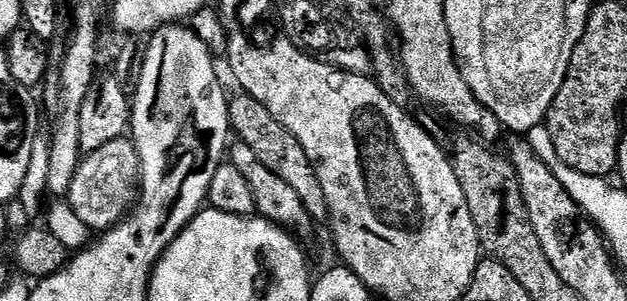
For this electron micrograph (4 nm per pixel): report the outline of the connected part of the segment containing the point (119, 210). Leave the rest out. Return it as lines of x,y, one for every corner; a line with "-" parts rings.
130,138
114,140
96,152
88,152
82,157
79,169
73,175
72,188
66,196
66,203
89,226
92,233
102,234
108,228
121,223
124,216
130,213
140,191
139,155
135,142

